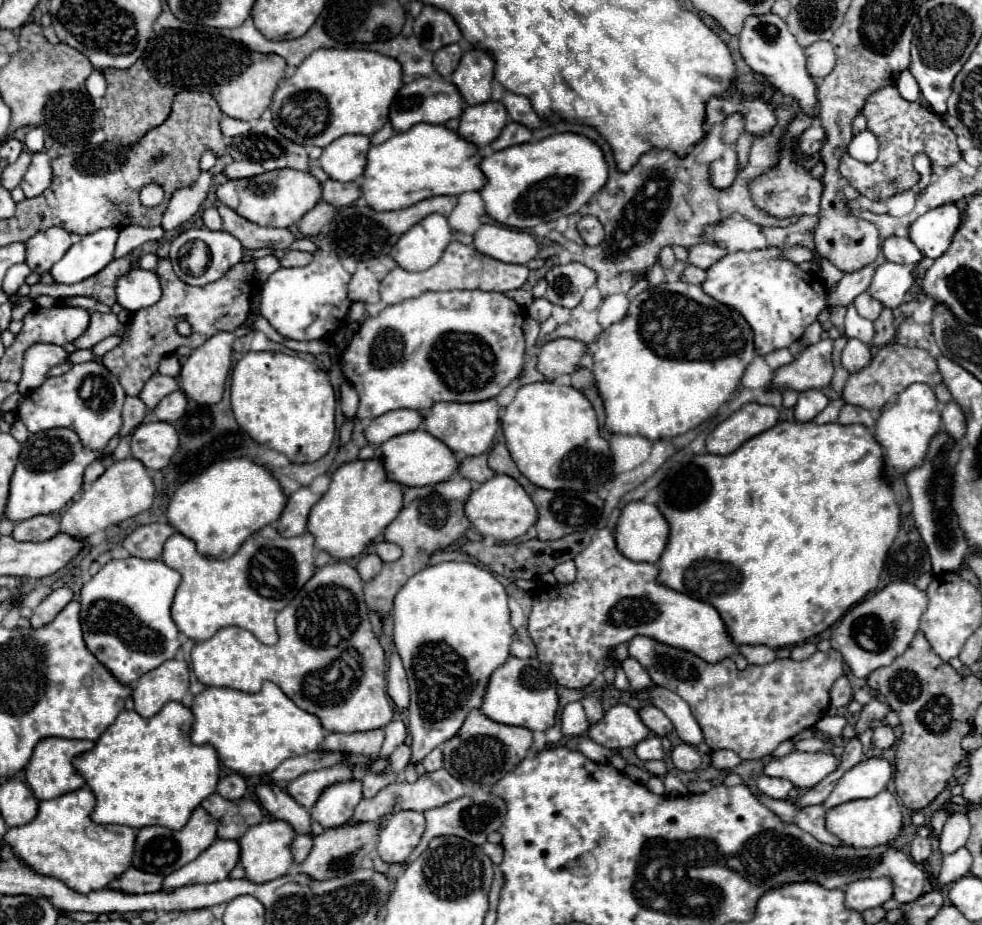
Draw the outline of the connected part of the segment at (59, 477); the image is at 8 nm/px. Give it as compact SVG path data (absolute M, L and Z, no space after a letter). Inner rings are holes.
M48 429L34 433L22 445L16 471L10 481L10 497L6 517L24 521L36 515L48 515L66 507L84 483L84 469L96 459L98 453L86 449L72 429Z

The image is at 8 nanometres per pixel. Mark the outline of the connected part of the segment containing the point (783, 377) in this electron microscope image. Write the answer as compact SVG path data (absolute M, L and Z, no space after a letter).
M820 339L814 345L808 345L800 357L796 357L792 363L780 367L774 373L774 387L776 389L794 389L794 391L806 391L806 389L822 389L830 385L834 367L830 363L832 357L832 341Z

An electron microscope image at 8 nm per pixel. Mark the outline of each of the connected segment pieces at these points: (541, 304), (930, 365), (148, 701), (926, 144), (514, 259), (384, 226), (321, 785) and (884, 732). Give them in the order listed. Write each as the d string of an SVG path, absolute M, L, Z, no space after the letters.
M534 299L534 303L528 307L528 315L532 317L532 319L536 319L536 321L546 321L548 317L550 317L550 313L552 313L552 303L548 301L548 299Z
M888 343L882 349L878 349L876 357L872 359L872 363L868 367L864 367L858 373L852 373L844 385L842 391L842 399L844 403L850 405L858 405L858 407L866 407L866 409L874 409L878 411L884 403L892 401L898 393L902 393L908 385L912 383L926 383L936 387L942 381L938 367L936 367L936 359L926 351L926 349L912 349L912 347L904 347L900 343Z
M184 659L164 661L160 667L148 671L134 685L132 699L136 703L136 711L142 717L156 715L164 703L182 701L188 691L188 665Z
M886 85L874 91L864 101L864 107L860 109L860 113L866 117L868 129L876 135L880 143L880 153L878 153L878 159L870 165L864 165L844 155L840 159L840 173L844 179L850 181L850 185L860 195L872 201L886 201L900 191L912 189L920 181L920 175L914 169L916 153L926 153L932 161L932 167L942 167L942 169L948 169L956 165L958 161L962 161L958 137L954 135L952 127L944 121L944 117L918 101L902 99L896 85Z
M492 223L482 225L474 233L474 247L504 263L524 265L538 255L538 243L530 233Z
M430 197L428 201L420 201L408 209L400 209L400 211L392 211L392 213L388 213L388 211L380 213L368 205L342 207L332 221L330 245L340 257L352 257L356 261L384 257L390 253L388 249L394 247L394 243L400 239L400 235L404 235L412 225L420 223L424 217L428 217L432 213L450 215L450 211L456 207L456 203L458 203L456 197Z
M334 765L332 769L320 769L312 773L304 773L304 777L298 777L288 785L288 795L292 795L300 805L310 809L324 789L336 783L344 783L352 779L352 769L348 765Z
M882 725L882 727L876 727L876 729L874 729L874 735L872 735L872 747L888 749L894 741L896 741L896 737L894 737L892 727Z

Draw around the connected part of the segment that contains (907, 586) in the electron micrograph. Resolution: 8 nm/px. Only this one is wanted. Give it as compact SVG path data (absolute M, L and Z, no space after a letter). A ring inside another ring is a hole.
M892 581L882 591L854 605L834 627L830 643L842 653L846 665L856 677L868 677L874 669L890 665L912 641L918 621L926 609L926 593L906 581Z

